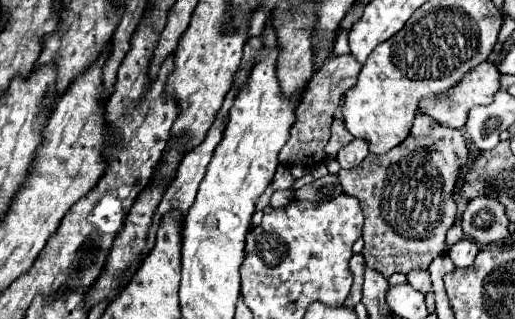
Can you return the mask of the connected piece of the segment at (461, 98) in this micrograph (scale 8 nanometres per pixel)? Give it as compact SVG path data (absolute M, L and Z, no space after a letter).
M483 61L459 85L447 89L447 99L433 109L425 109L425 115L439 121L443 127L463 129L467 113L475 105L487 105L493 101L493 95L499 89L499 71L493 63Z

